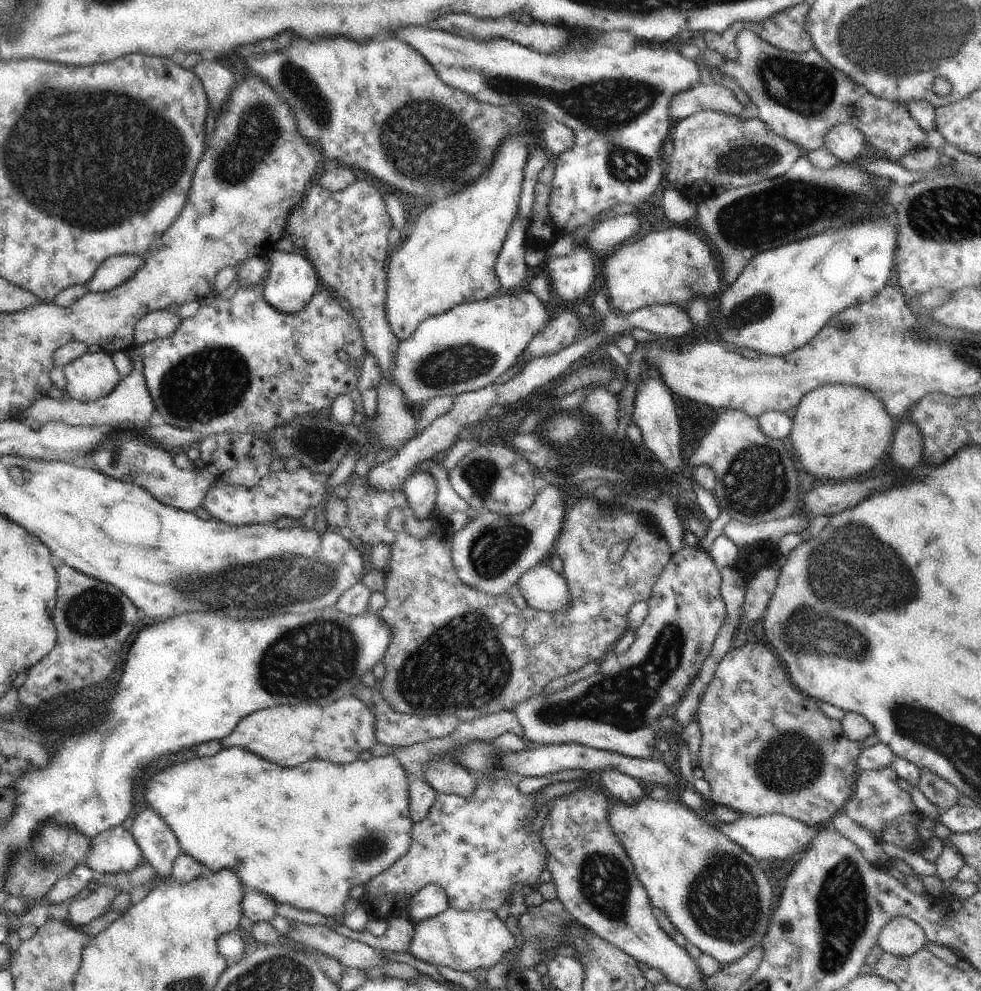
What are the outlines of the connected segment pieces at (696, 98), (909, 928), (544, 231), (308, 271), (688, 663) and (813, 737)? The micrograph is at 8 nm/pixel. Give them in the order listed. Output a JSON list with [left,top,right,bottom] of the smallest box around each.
[[668,82,742,125],[877,916,926,957],[526,160,564,250],[264,248,321,313],[513,545,727,759],[697,643,862,827]]

